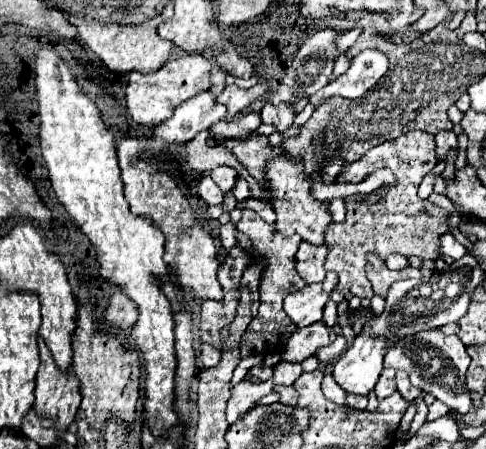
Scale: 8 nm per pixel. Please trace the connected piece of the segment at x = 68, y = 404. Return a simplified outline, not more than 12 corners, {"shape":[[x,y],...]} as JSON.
{"shape":[[38,335],[34,411],[66,431],[80,407],[78,377]]}

